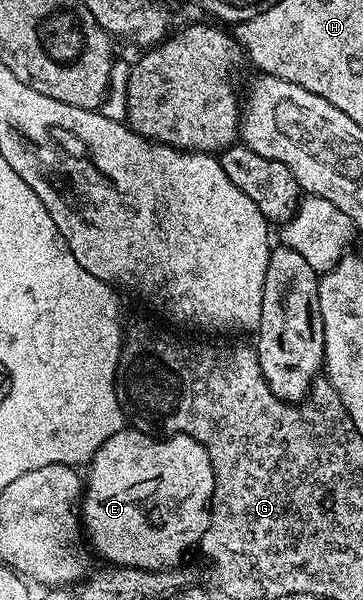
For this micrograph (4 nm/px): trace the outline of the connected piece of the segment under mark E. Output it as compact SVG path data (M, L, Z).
M127 426L124 427L123 431L113 434L93 454L93 458L85 468L85 491L82 493L81 499L81 528L93 549L94 555L104 556L108 565L120 568L148 568L157 572L161 568L176 567L182 561L179 559L186 554L187 548L194 549L205 534L207 527L210 526L211 495L215 489L215 475L213 474L213 466L209 462L209 454L201 442L197 442L188 436L168 435L166 438L159 438L163 440L154 440L151 436L154 435Z

